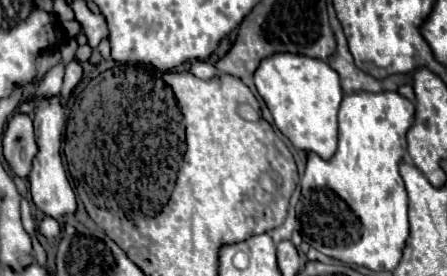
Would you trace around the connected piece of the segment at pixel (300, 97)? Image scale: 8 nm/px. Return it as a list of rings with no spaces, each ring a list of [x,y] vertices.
[[[277,53],[261,61],[259,69],[255,71],[255,87],[267,103],[277,129],[295,147],[315,151],[317,155],[323,155],[323,159],[331,159],[331,155],[335,155],[335,111],[339,111],[343,91],[339,85],[339,75],[325,61],[305,55]]]

